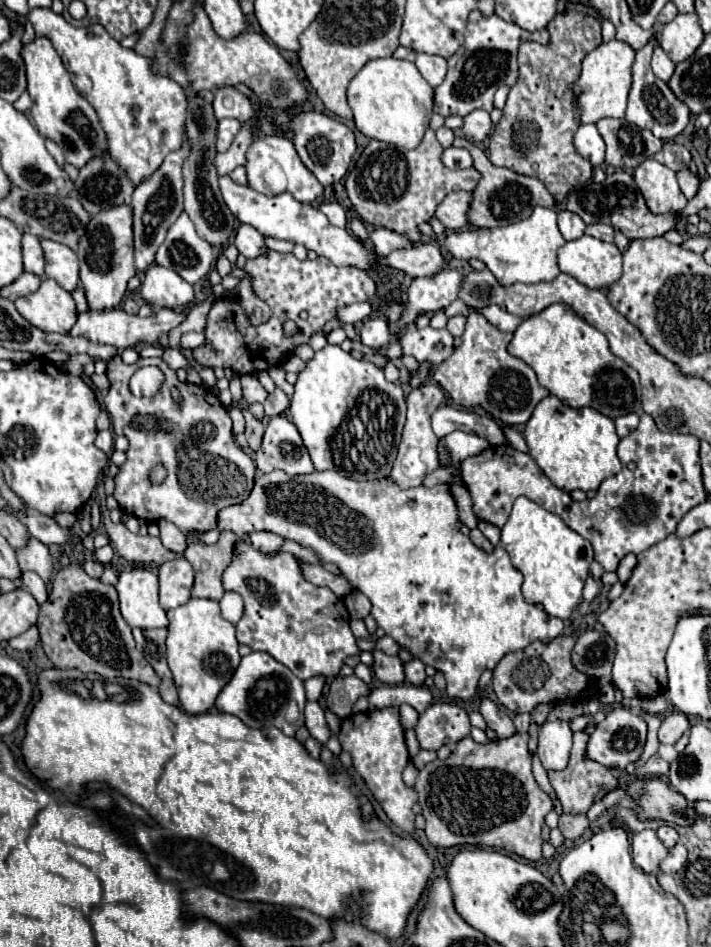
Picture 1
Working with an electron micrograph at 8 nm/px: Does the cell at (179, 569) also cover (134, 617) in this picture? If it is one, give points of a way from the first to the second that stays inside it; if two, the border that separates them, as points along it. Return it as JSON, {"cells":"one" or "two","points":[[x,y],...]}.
{"cells":"two","points":[[156,571],[158,574],[158,594],[160,604],[161,607],[165,609],[166,612]]}

